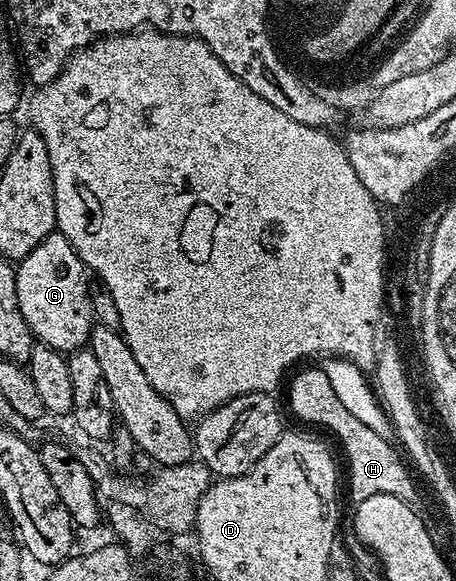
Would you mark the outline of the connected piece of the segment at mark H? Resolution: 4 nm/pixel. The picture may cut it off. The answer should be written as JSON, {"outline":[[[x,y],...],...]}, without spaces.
{"outline":[[[319,366],[308,367],[293,377],[292,384],[288,387],[288,407],[302,422],[325,427],[344,446],[344,455],[348,458],[348,491],[353,495],[353,500],[374,497],[378,493],[390,493],[407,503],[417,502],[413,472],[402,458],[401,452],[393,444],[382,441],[378,433],[372,432],[348,412],[346,405],[342,405],[342,400],[335,395],[326,373]]]}

